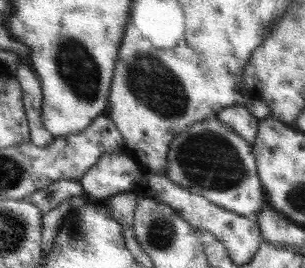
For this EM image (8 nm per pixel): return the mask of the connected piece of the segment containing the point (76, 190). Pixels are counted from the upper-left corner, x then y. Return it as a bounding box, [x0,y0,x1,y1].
[27,179,109,216]

